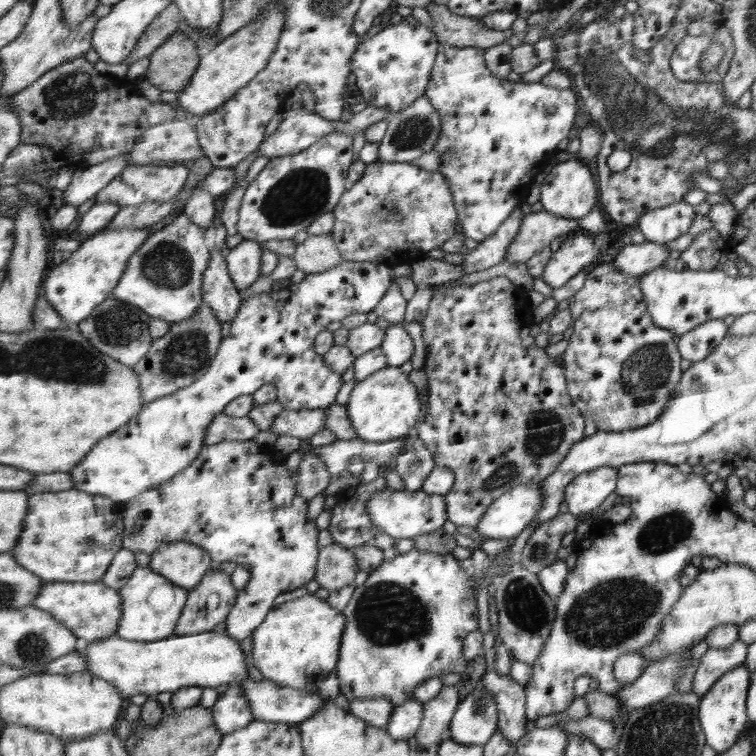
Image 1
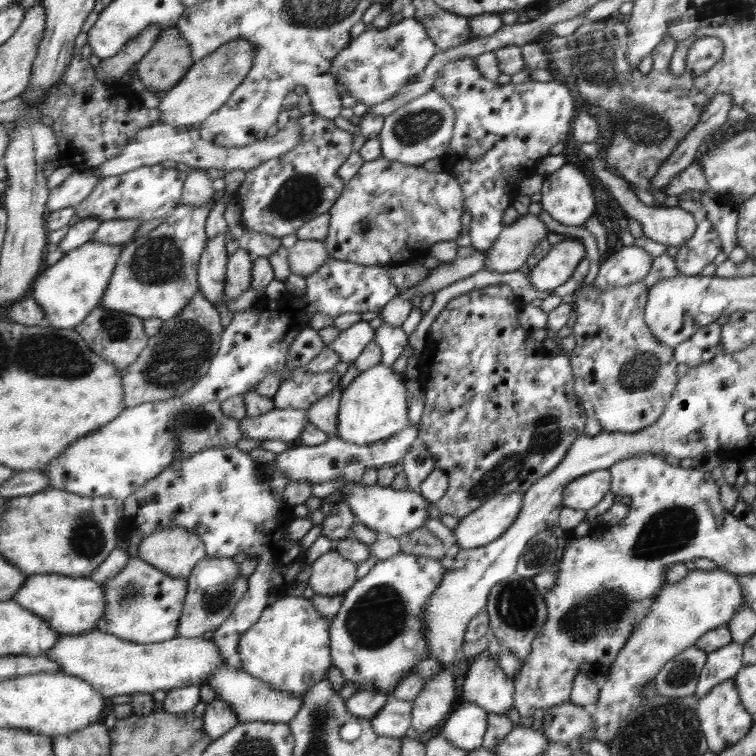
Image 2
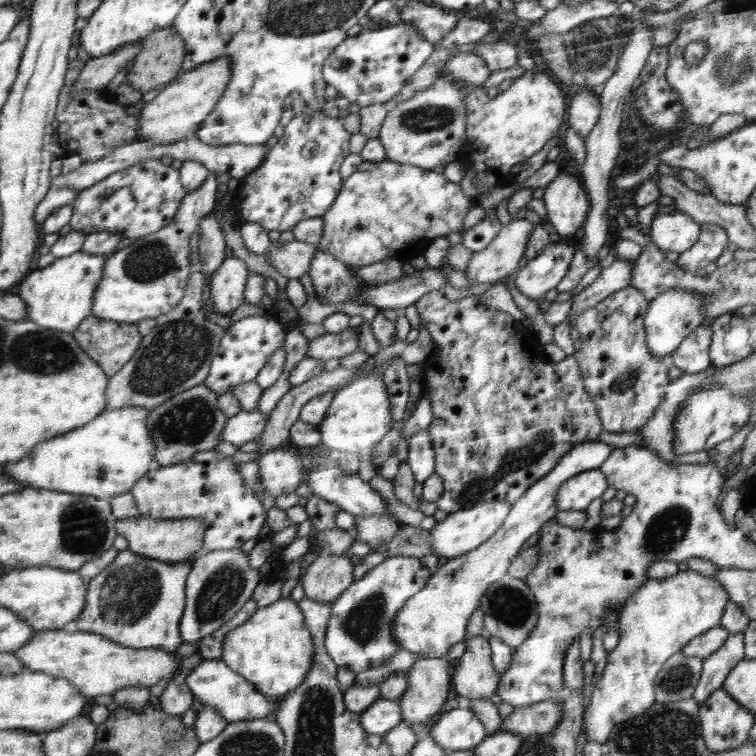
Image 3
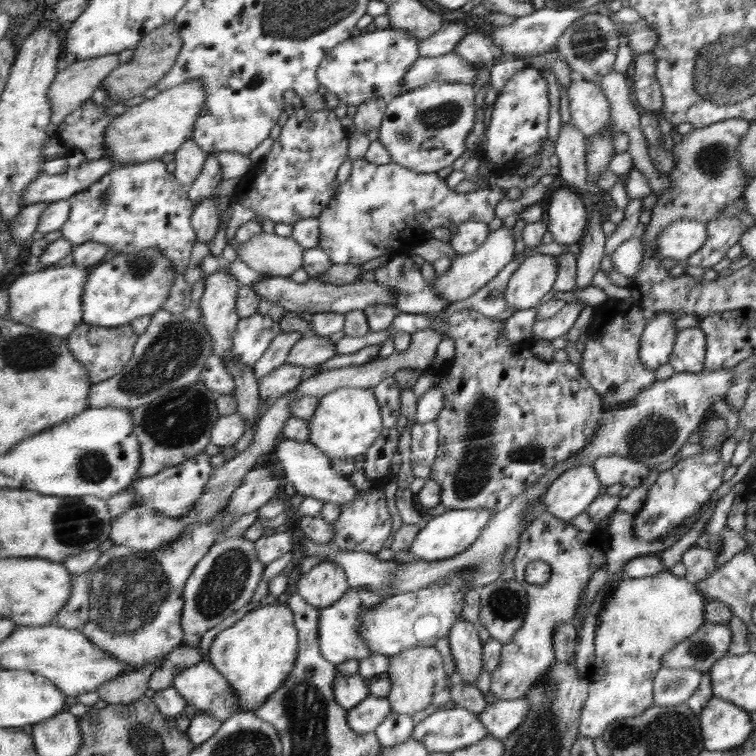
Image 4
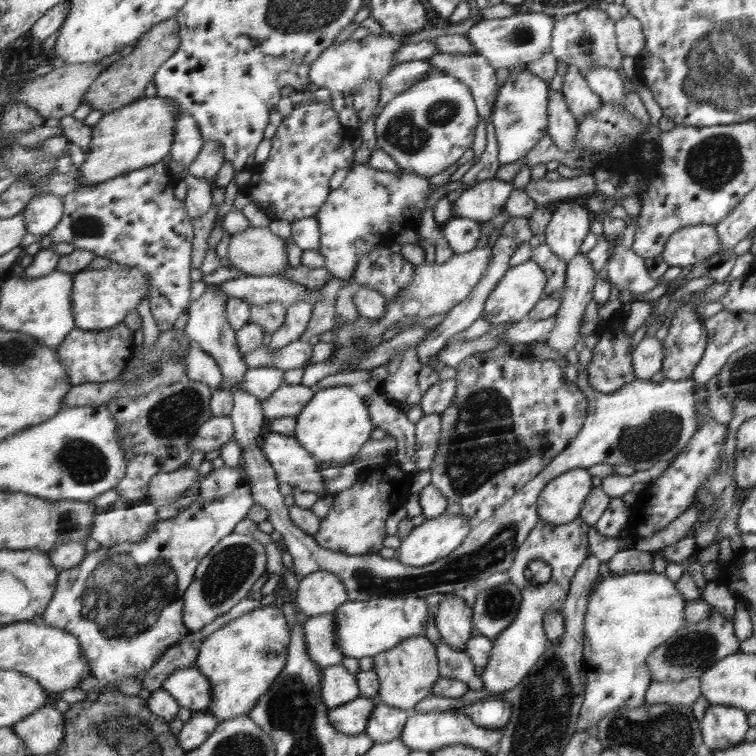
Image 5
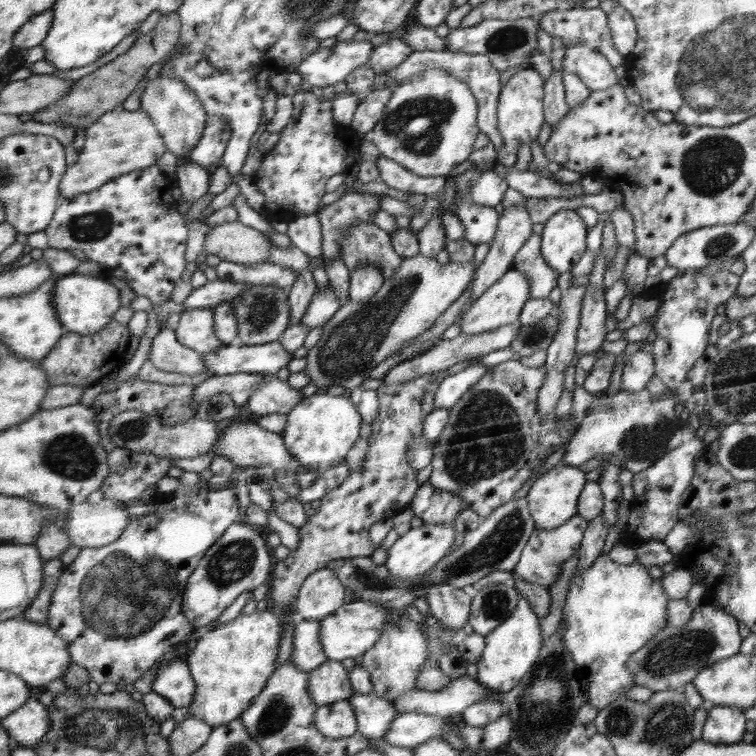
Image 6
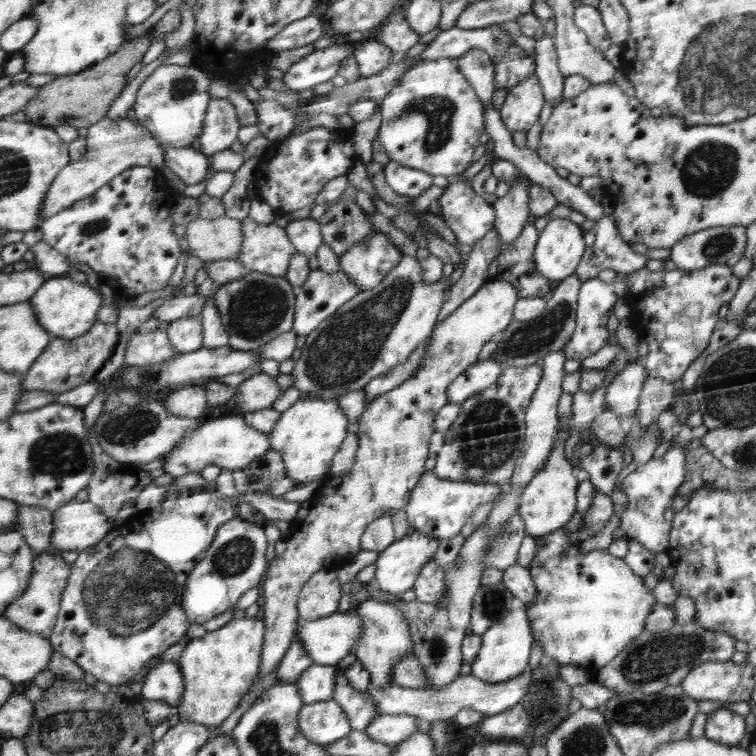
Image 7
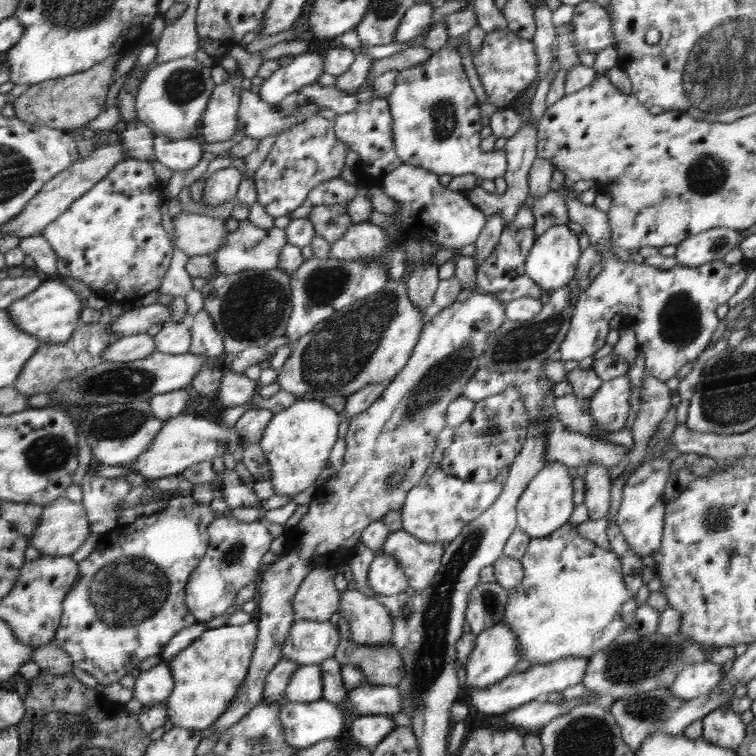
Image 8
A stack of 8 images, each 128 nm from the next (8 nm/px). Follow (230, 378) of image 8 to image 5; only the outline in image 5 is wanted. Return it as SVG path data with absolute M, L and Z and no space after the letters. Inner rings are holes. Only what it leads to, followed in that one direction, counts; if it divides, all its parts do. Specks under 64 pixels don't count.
M280 384L278 390L270 394L262 405L262 413L266 419L280 418L284 416L296 417L302 408L312 400L316 389L308 385L299 384Z

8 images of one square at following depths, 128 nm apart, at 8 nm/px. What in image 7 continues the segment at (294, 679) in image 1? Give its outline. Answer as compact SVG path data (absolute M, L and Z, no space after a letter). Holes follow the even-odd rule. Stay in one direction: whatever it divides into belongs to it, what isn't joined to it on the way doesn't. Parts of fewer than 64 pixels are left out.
M233 618L219 629L191 639L177 664L184 673L185 694L175 707L182 721L198 722L209 728L219 727L248 692L260 674L264 654L265 621L255 618Z

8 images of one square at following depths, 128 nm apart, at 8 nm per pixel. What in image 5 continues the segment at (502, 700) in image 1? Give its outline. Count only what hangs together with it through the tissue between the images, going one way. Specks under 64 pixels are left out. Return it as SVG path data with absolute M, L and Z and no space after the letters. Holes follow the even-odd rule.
M461 593L457 596L448 594L446 599L439 603L435 612L434 620L441 638L452 648L464 652L474 628L471 604L464 600Z

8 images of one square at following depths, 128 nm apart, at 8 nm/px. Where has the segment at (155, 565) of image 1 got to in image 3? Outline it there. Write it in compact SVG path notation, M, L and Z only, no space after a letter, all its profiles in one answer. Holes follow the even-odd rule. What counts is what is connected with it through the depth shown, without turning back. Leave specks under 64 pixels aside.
M144 516L129 517L116 520L117 533L128 541L128 549L132 554L143 558L168 562L184 562L192 560L194 554L201 553L204 547L204 536L207 526L204 520L178 519L156 520Z

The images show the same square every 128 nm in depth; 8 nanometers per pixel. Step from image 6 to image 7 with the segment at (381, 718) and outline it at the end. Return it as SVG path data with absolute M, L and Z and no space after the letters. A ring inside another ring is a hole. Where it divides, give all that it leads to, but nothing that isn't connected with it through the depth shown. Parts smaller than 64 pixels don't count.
M343 671L338 672L336 694L333 695L333 699L344 709L354 730L366 730L372 720L381 715L368 690L356 690L348 682Z

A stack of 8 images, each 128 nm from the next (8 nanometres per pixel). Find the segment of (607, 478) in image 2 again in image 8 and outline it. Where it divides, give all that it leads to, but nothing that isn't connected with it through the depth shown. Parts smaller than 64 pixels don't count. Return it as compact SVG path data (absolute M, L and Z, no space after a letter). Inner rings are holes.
M574 394L556 397L554 410L558 414L558 420L563 422L568 431L578 432L592 438L592 416L579 404L580 398ZM558 462L548 463L528 482L518 499L515 506L518 528L532 538L542 538L552 535L562 526L567 526L576 505L573 500L575 490L573 478L568 474L568 467Z

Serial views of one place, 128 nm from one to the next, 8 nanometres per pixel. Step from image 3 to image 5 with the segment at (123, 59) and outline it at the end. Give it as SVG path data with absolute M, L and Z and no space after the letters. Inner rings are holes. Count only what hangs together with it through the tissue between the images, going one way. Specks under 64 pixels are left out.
M101 61L58 66L51 72L32 80L30 84L26 84L20 90L18 98L25 104L38 108L38 111L42 113L42 117L46 120L49 118L60 120L63 116L72 115L81 106L86 91L106 69L107 66L102 64Z

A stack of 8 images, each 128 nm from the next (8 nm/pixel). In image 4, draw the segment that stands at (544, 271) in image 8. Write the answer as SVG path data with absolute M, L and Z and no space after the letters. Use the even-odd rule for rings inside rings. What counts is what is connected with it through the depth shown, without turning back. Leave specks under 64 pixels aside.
M561 187L550 198L547 229L552 233L554 241L574 244L584 234L586 216L588 212L582 198L576 192Z

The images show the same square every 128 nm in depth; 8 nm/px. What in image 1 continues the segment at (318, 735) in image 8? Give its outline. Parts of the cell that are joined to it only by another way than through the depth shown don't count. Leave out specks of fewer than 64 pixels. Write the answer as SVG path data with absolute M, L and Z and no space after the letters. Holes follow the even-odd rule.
M414 698L396 706L389 726L385 730L393 740L404 740L415 736L421 720L422 706L423 703Z

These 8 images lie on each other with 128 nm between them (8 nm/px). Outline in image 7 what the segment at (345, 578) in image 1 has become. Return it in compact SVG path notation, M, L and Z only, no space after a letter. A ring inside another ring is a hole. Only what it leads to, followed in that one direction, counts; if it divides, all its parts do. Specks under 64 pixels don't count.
M336 570L319 571L302 587L297 600L300 621L312 621L334 614L342 596L342 584L336 580Z

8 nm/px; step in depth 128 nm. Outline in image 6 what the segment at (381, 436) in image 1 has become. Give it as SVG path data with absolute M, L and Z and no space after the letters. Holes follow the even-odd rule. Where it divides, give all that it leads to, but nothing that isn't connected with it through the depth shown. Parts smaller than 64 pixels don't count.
M320 391L304 397L286 414L287 428L280 434L298 464L305 465L304 468L308 471L322 473L344 460L348 450L360 438L363 418L348 395L344 396L335 391Z

